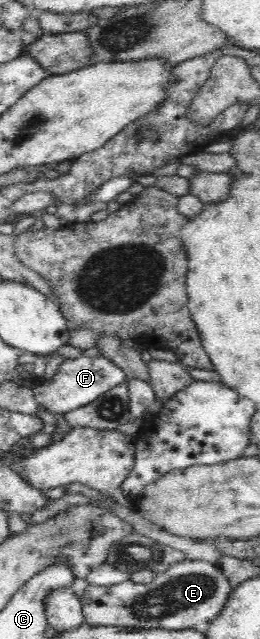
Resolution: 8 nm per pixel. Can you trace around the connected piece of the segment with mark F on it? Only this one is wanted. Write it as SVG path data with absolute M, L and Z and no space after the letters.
M82 354L75 359L64 359L50 381L45 380L45 384L33 386L32 389L38 406L44 406L53 414L65 414L92 403L98 396L104 395L110 388L125 380L127 378L124 370L107 357L101 355L89 357Z

